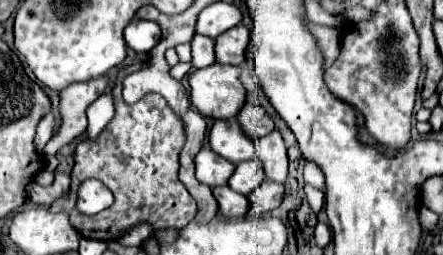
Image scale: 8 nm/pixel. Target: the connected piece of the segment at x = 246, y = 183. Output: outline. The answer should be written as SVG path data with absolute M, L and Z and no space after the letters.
M258 158L254 160L246 160L246 162L240 162L234 170L234 174L230 176L228 180L228 186L238 192L238 194L244 194L244 196L250 196L258 184L262 184L264 180L264 170L262 170L262 162Z

